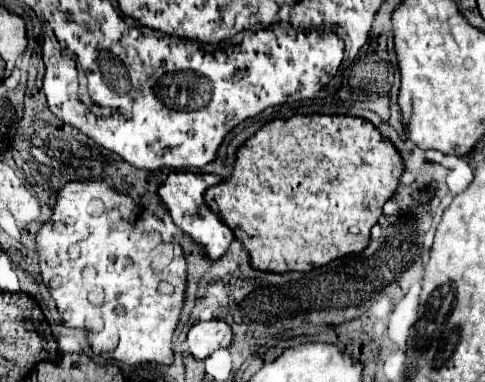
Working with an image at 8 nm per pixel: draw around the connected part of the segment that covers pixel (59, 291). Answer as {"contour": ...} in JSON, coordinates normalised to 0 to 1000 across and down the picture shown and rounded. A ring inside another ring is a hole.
{"contour":[[[148,474],[148,479],[136,479],[128,490],[128,500],[120,505],[120,531],[111,542],[111,563],[78,605],[74,636],[78,636],[78,673],[82,673],[87,730],[99,746],[107,783],[115,788],[115,804],[124,814],[128,846],[140,851],[140,856],[153,856],[153,861],[173,861],[181,872],[181,893],[186,893],[190,919],[198,929],[210,929],[214,940],[247,945],[247,950],[260,950],[260,955],[289,955],[289,950],[305,950],[305,945],[351,955],[359,945],[355,940],[355,872],[363,861],[363,846],[367,846],[367,830],[371,830],[371,809],[375,809],[375,788],[379,788],[379,762],[384,762],[384,678],[375,668],[371,641],[363,636],[363,620],[351,615],[351,605],[338,594],[338,584],[330,573],[322,573],[305,547],[280,537],[268,516],[227,495],[219,479]],[[181,694],[198,699],[198,725],[190,725],[190,730],[169,720],[169,704],[181,699]]]}

